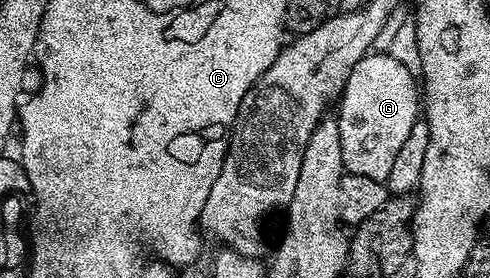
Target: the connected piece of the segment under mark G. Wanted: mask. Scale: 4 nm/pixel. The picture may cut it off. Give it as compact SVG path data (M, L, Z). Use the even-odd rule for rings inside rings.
M370 53L364 55L351 69L351 77L347 77L345 90L339 96L341 115L336 116L339 125L339 141L346 164L351 165L352 174L359 177L371 177L384 180L391 173L393 153L399 149L403 141L411 133L411 125L419 122L419 87L415 82L414 72L407 69L407 65L399 65L395 57L388 53Z

